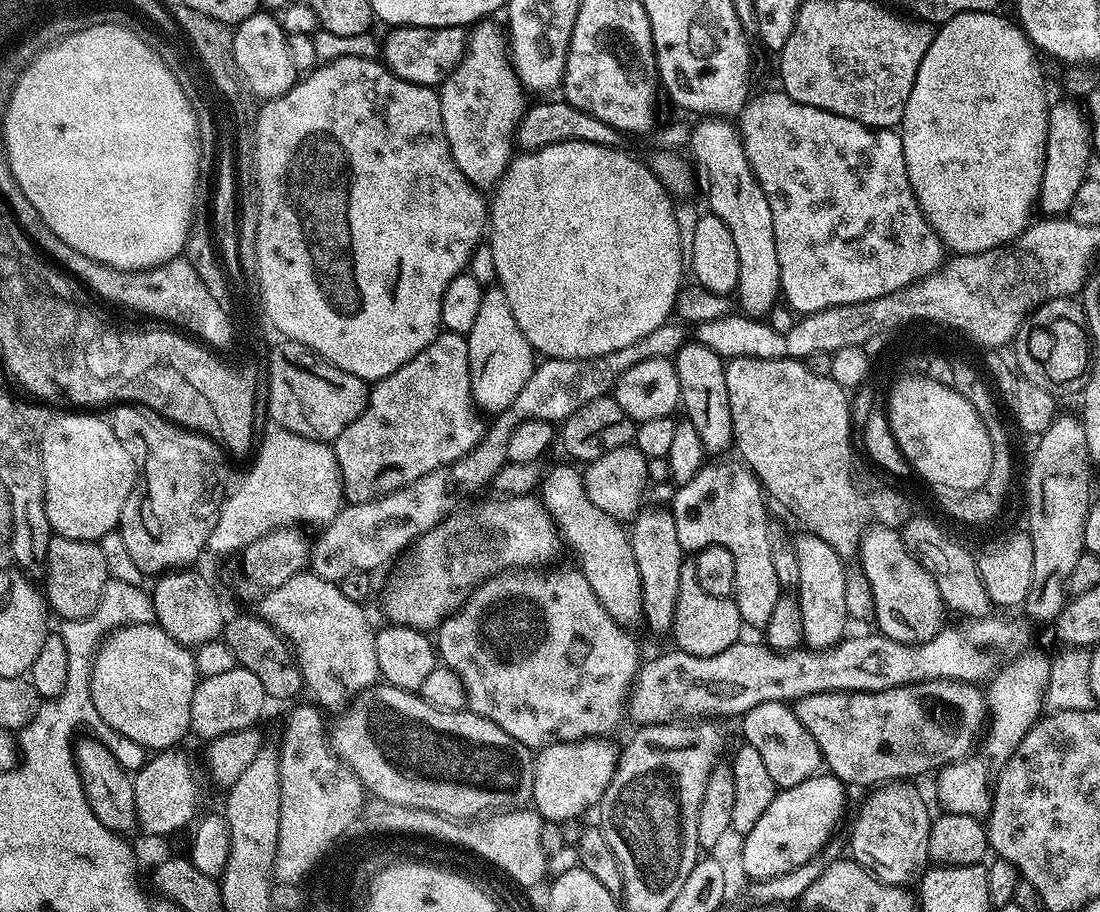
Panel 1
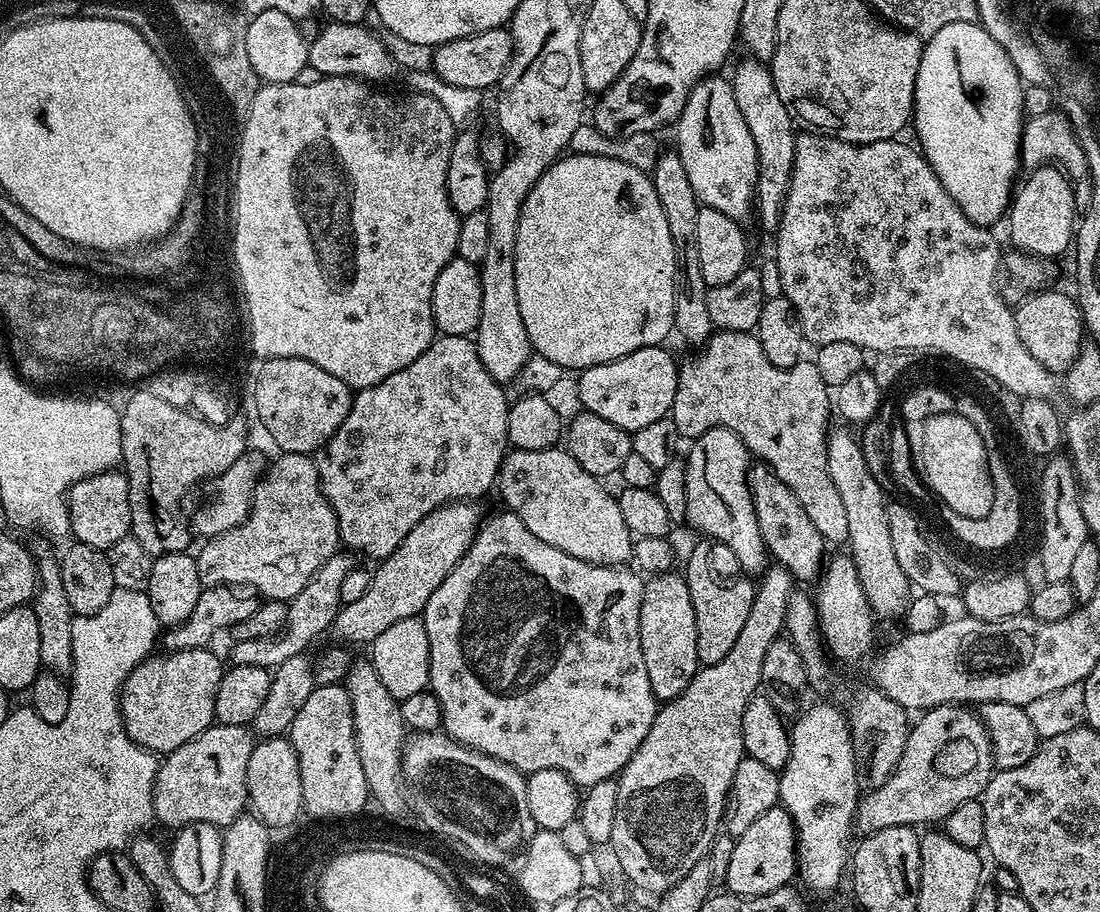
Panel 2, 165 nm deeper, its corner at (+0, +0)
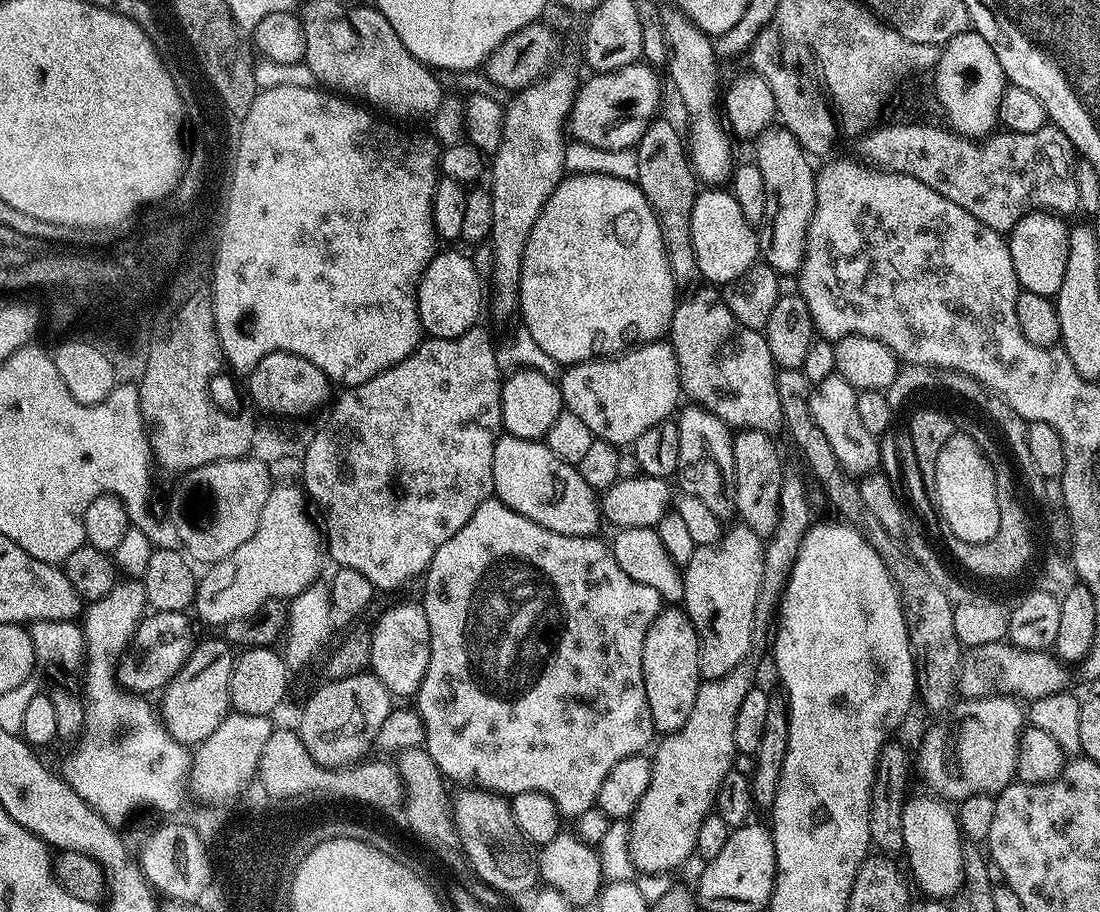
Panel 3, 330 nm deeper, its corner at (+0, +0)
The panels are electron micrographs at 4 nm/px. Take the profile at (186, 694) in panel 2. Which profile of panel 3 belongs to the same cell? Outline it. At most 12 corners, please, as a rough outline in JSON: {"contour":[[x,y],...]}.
{"contour":[[202,639],[163,689],[162,723],[198,746],[230,715],[234,649]]}

